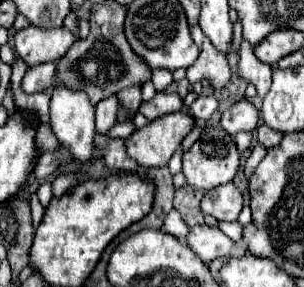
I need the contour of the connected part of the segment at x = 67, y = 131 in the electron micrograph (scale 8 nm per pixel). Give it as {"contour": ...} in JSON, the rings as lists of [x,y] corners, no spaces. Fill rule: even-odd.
{"contour":[[[67,87],[53,91],[51,129],[59,139],[59,145],[69,149],[77,161],[87,163],[89,157],[95,157],[95,107],[85,93],[69,91]]]}

